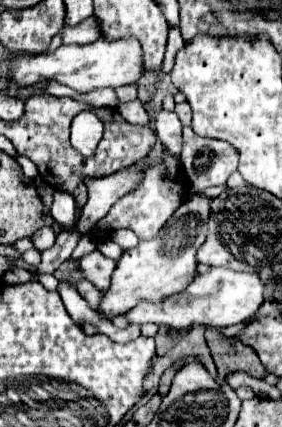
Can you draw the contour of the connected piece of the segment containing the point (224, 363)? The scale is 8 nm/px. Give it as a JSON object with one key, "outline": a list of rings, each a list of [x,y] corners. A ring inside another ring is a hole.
{"outline":[[[206,327],[206,341],[218,367],[220,379],[224,379],[232,371],[246,371],[256,379],[266,375],[256,351],[236,337],[224,337],[218,329]]]}

